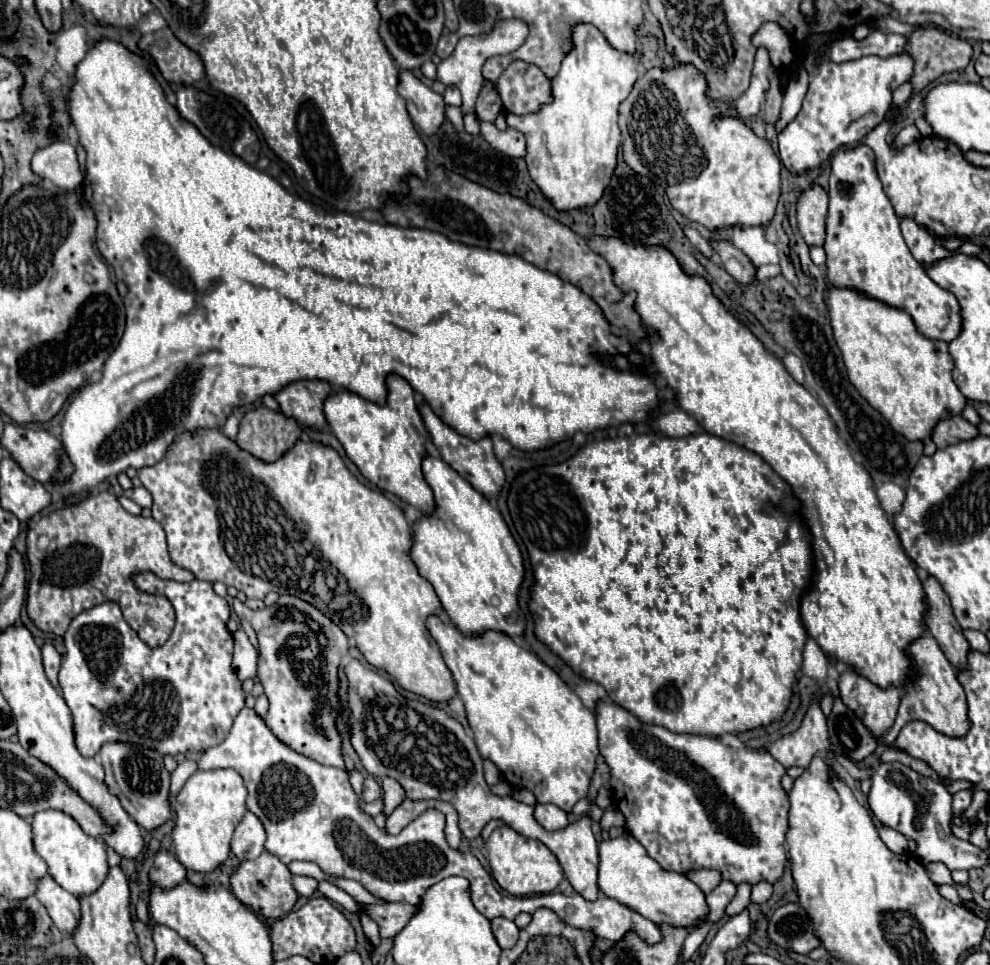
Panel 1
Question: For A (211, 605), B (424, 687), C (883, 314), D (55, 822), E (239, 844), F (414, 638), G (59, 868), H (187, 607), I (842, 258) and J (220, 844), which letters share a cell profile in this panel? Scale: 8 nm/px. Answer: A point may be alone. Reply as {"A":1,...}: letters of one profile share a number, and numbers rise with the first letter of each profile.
{"A":1,"B":2,"C":3,"D":4,"E":5,"F":2,"G":4,"H":1,"I":6,"J":7}

